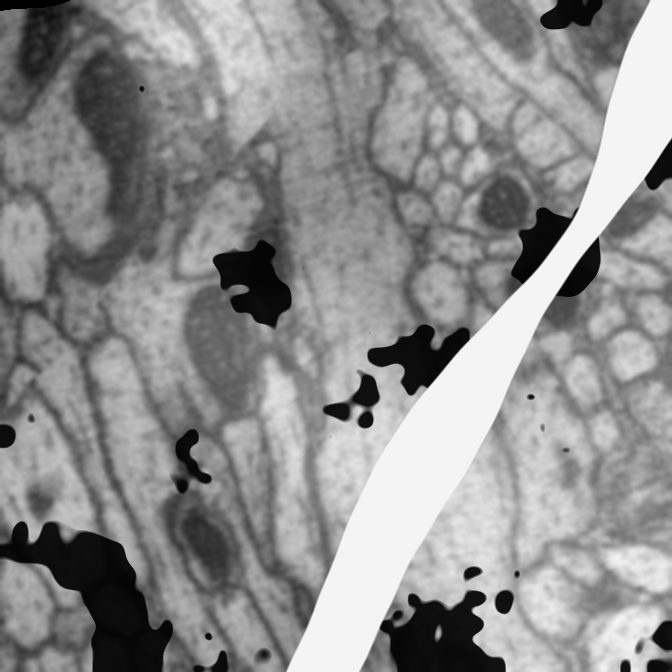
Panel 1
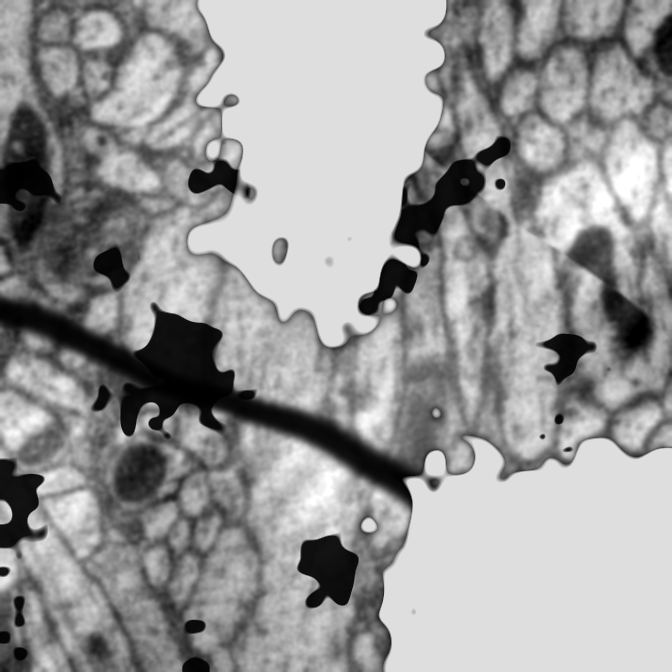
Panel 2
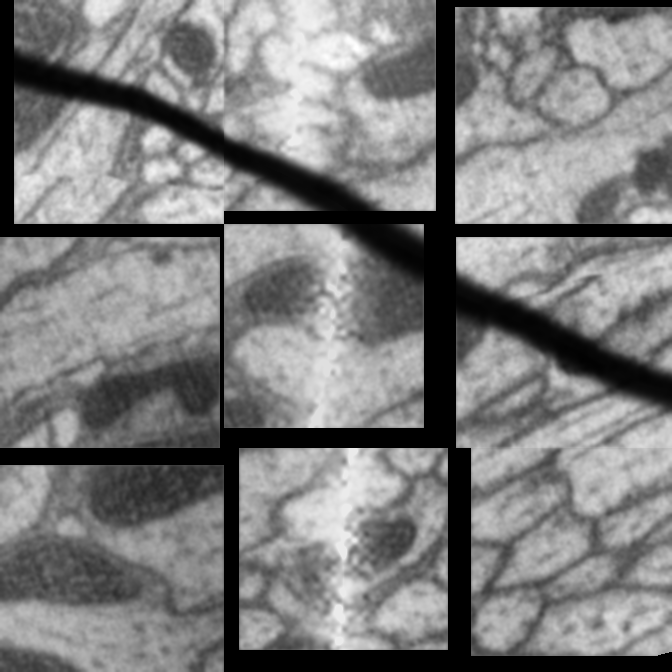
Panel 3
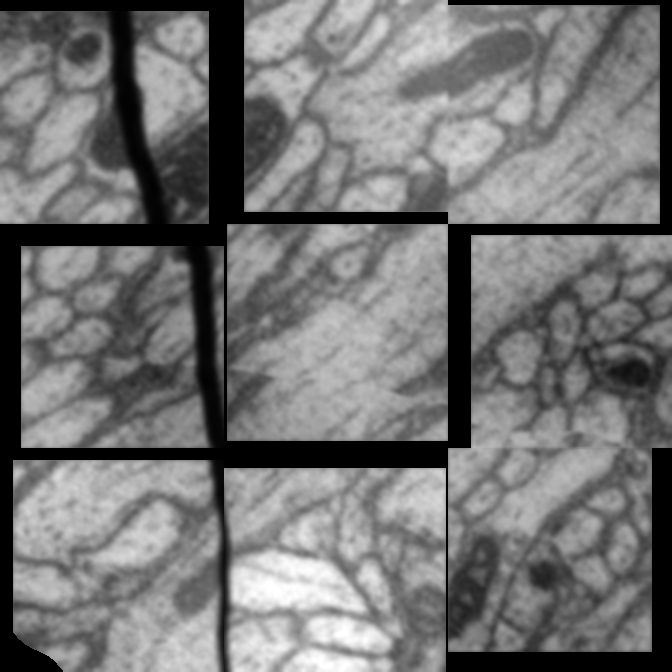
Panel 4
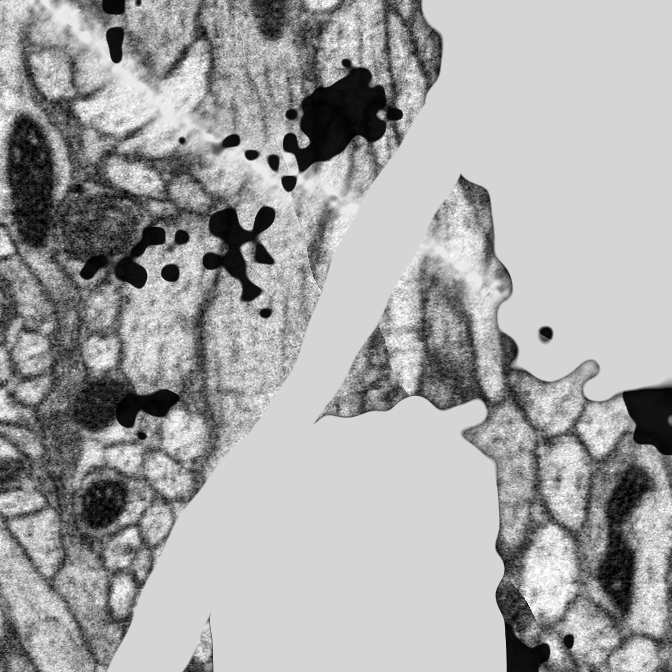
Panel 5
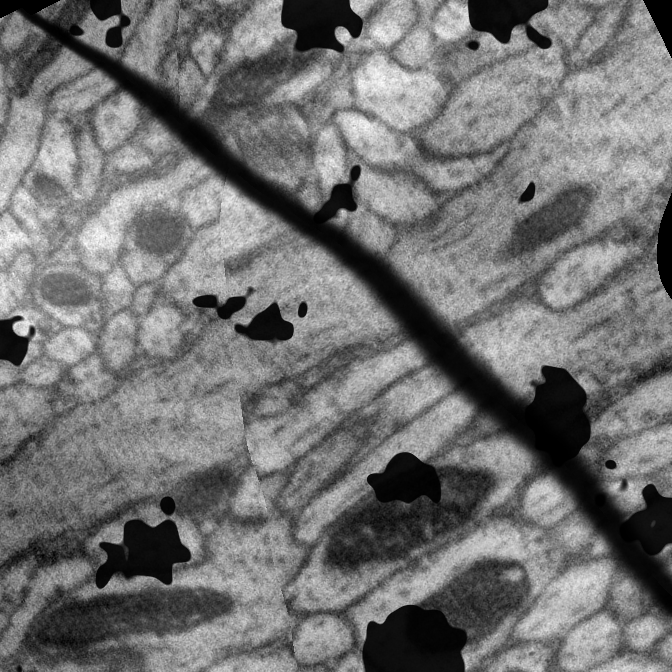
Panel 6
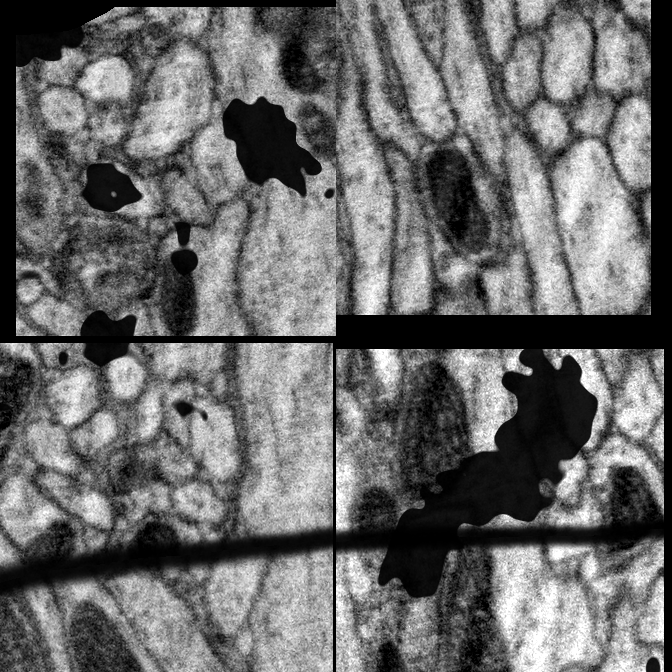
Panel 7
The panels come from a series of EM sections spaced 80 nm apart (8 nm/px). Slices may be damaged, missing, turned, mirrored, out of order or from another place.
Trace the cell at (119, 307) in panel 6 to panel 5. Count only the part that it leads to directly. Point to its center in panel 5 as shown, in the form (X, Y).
(128, 458)

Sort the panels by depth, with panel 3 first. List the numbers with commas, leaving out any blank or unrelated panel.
3, 7, 1, 2, 5, 6, 4

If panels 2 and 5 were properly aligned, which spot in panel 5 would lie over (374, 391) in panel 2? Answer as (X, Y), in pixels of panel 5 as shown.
(394, 343)

